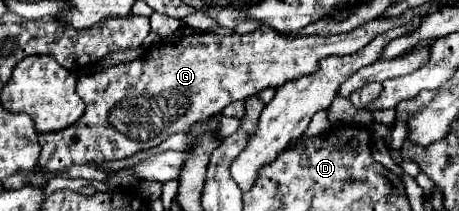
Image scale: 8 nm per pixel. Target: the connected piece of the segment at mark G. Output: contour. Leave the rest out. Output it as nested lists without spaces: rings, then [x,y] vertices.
[[[373,19],[349,33],[331,35],[331,37],[285,37],[269,29],[267,25],[261,25],[247,35],[213,35],[213,33],[195,31],[183,25],[171,37],[163,37],[161,41],[153,43],[135,61],[105,67],[103,71],[81,77],[77,81],[77,95],[85,101],[87,109],[75,125],[69,125],[55,133],[53,131],[39,133],[39,143],[43,147],[39,155],[39,163],[51,171],[57,171],[65,165],[75,165],[75,163],[103,165],[109,161],[129,159],[139,151],[149,151],[161,145],[173,133],[187,131],[189,125],[203,121],[205,117],[219,115],[233,101],[247,99],[249,95],[257,95],[267,87],[277,89],[287,81],[315,73],[319,67],[319,61],[325,57],[353,55],[355,51],[365,47],[369,41],[373,41],[375,35],[393,29],[393,25],[397,25],[397,21]]]

